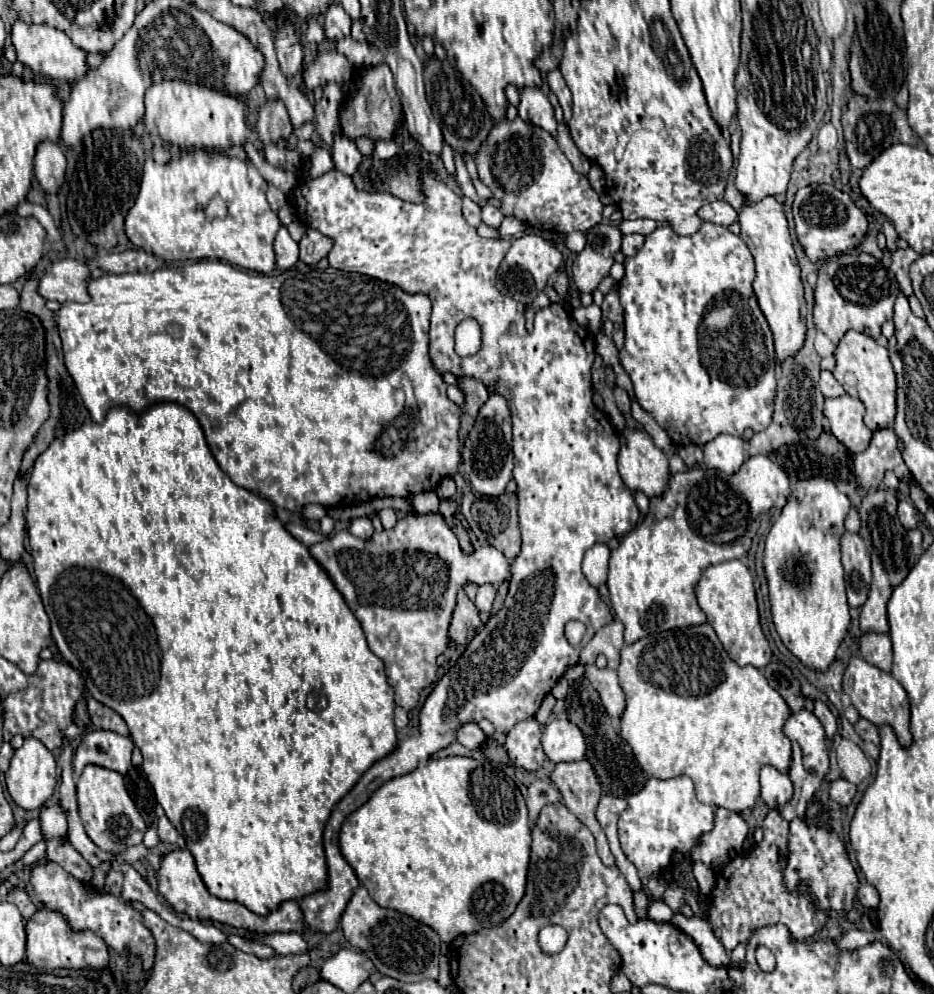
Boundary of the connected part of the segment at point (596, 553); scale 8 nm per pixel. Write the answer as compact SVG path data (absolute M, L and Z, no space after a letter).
M598 543L586 551L582 571L592 585L606 585L608 557L610 557L610 549L604 543Z

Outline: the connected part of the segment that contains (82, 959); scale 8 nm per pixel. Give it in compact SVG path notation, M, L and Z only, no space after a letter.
M46 907L38 909L26 921L26 961L38 969L60 969L60 967L106 967L108 965L108 947L92 931L74 931L66 917L58 911Z

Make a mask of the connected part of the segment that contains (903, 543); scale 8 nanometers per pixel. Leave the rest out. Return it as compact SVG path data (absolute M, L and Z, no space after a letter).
M876 489L870 491L860 505L860 519L862 519L862 529L860 537L864 539L870 555L872 555L872 587L868 593L868 601L862 605L860 611L860 631L862 633L888 633L888 619L886 619L886 603L894 591L896 585L900 585L908 571L910 571L910 541L906 537L906 529L898 521L896 515L898 499L896 491L892 489Z

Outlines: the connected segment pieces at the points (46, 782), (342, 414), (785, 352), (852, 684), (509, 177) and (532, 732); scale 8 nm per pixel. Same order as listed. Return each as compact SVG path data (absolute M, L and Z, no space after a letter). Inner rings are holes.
M28 737L24 739L24 745L20 749L16 749L12 761L10 761L10 769L6 771L6 787L10 797L14 799L16 805L20 805L22 809L40 809L54 793L58 779L56 779L56 759L52 755L52 751L46 749L46 745L42 745L42 741Z
M196 261L194 265L182 265L182 267L166 267L166 269L156 269L152 273L124 273L124 275L104 275L100 279L94 279L90 281L88 285L88 293L92 297L90 303L64 303L62 309L58 311L58 329L60 329L60 339L62 339L62 349L64 349L64 361L66 361L66 369L68 373L74 377L74 383L78 385L78 391L82 393L82 399L84 399L84 405L86 409L90 411L92 419L94 421L104 421L106 419L106 413L112 409L112 407L126 407L130 409L132 413L140 413L144 409L148 409L150 405L154 403L178 403L178 405L184 405L186 409L190 409L204 433L206 433L206 441L210 445L210 451L214 453L220 469L224 473L230 475L230 479L252 491L252 493L258 493L262 497L266 497L268 501L276 503L278 507L284 507L284 509L300 509L304 505L310 505L310 503L318 503L322 507L334 507L334 505L342 505L342 503L348 503L348 505L360 505L368 499L374 499L374 497L408 497L408 495L416 495L416 493L424 493L424 491L430 491L438 485L440 479L444 477L452 477L458 473L458 467L462 465L462 457L460 457L460 441L458 441L458 429L460 429L460 407L454 405L448 397L446 397L446 383L442 379L440 373L436 373L434 365L432 365L432 359L430 359L430 353L428 353L428 325L430 325L430 299L428 295L422 295L422 293L406 293L402 291L400 287L392 285L392 283L386 283L386 281L378 281L378 279L372 279L372 277L366 277L366 275L360 275L360 273L344 273L344 271L338 271L338 269L324 269L320 271L318 267L310 267L310 265L304 265L302 261L296 263L290 271L284 271L280 275L252 275L252 273L246 273L246 271L240 271L236 267L232 267L230 263L224 263L224 261ZM408 379L412 383L412 389L414 389L414 401L412 401L412 407L408 407L408 399L406 399L406 393L404 393L404 387L402 387L402 381ZM396 419L396 443L392 439L392 423Z
M768 195L760 201L752 201L748 197L742 199L744 203L742 209L738 211L738 223L740 223L740 237L752 251L754 265L756 265L754 293L774 333L776 357L778 361L784 361L786 357L794 355L802 347L806 335L806 319L804 319L806 301L804 301L804 287L800 281L800 267L792 247L782 203L774 195Z
M852 657L848 661L846 673L844 673L844 693L850 697L852 705L858 709L860 717L868 719L876 727L890 725L898 737L898 743L902 747L912 745L912 733L910 733L910 703L908 695L902 689L902 685L886 671L870 665L868 661L860 657Z
M516 117L514 121L502 119L502 121L494 123L494 127L486 139L484 157L482 157L482 147L480 147L480 151L474 155L474 163L478 167L480 181L502 203L500 211L506 217L514 217L530 227L538 227L538 229L554 231L554 233L562 233L562 235L568 235L572 231L586 231L602 221L604 205L602 205L598 193L590 187L588 179L584 175L580 175L578 171L574 171L572 163L566 159L566 155L560 151L558 143L556 143L556 139L548 131L544 131L542 127L536 127L536 125L528 125L520 117Z
M536 719L522 721L512 727L512 731L506 735L506 751L510 759L518 765L524 767L526 771L536 771L542 767L546 755L542 751L540 743L542 731Z

